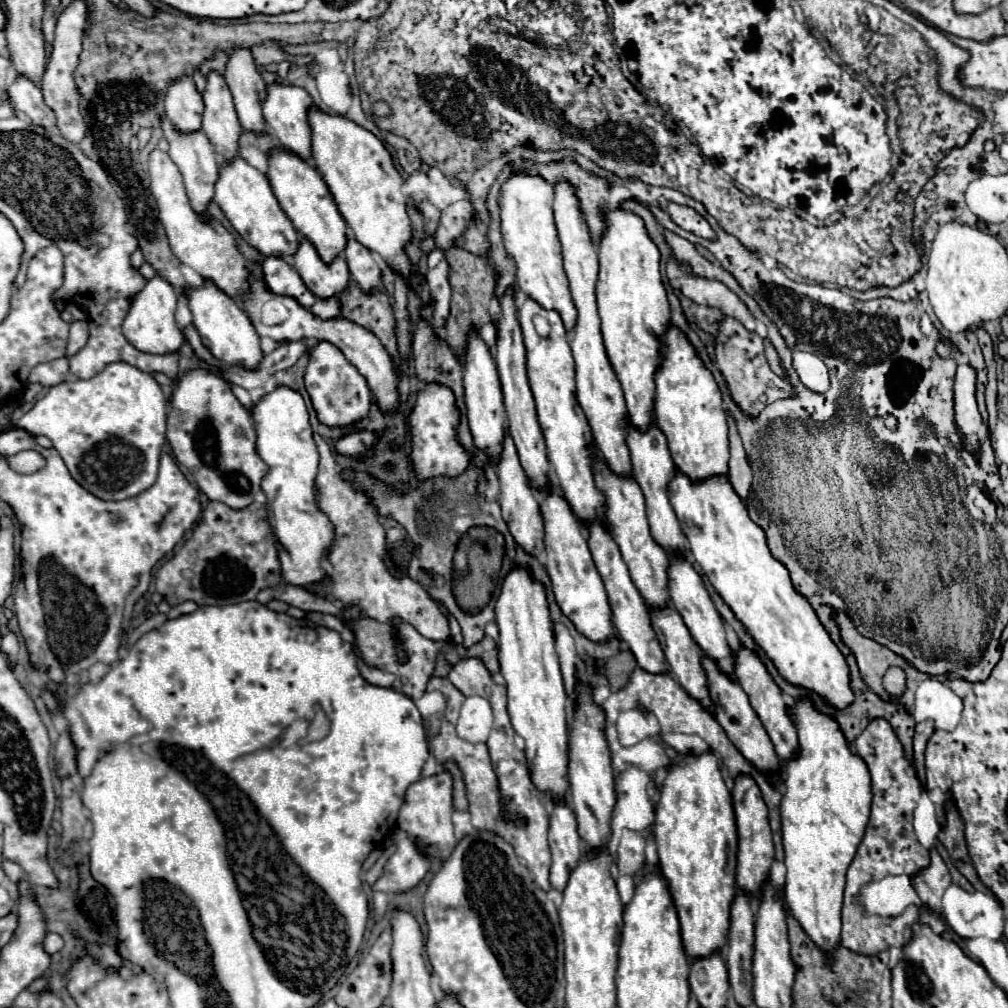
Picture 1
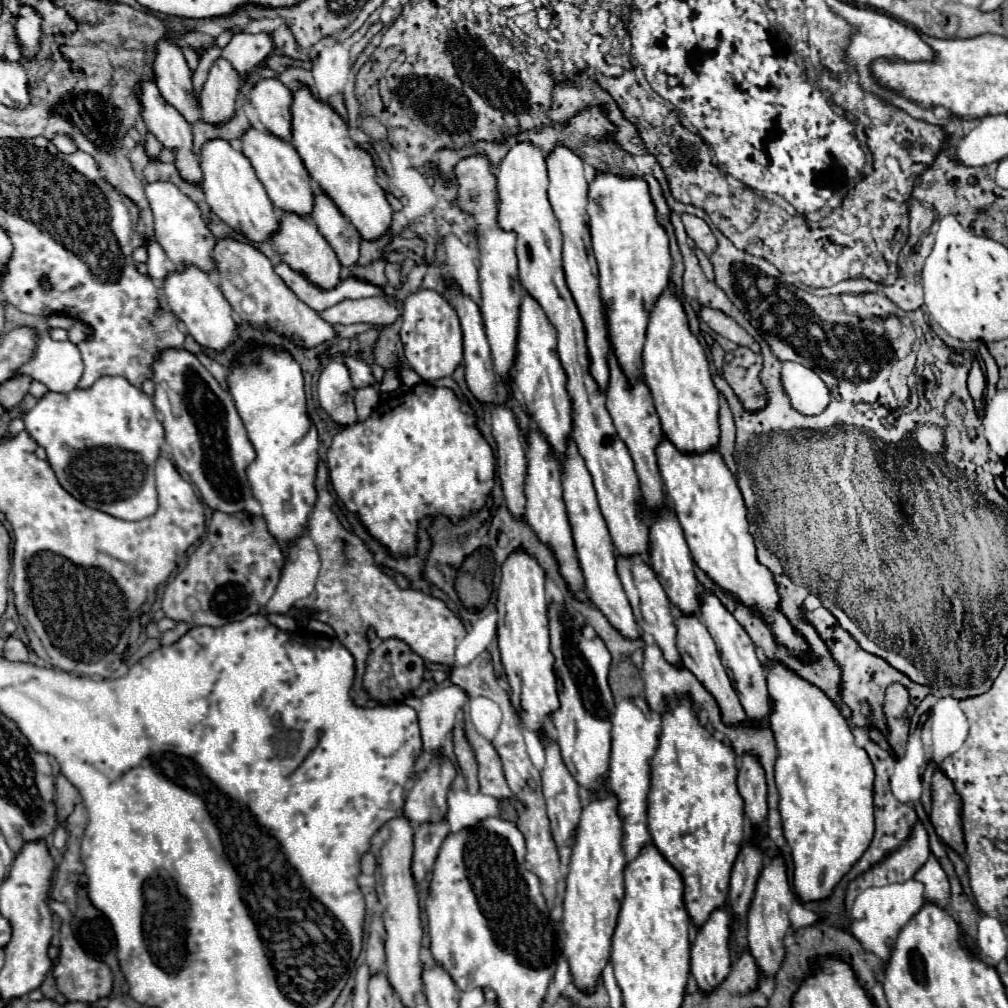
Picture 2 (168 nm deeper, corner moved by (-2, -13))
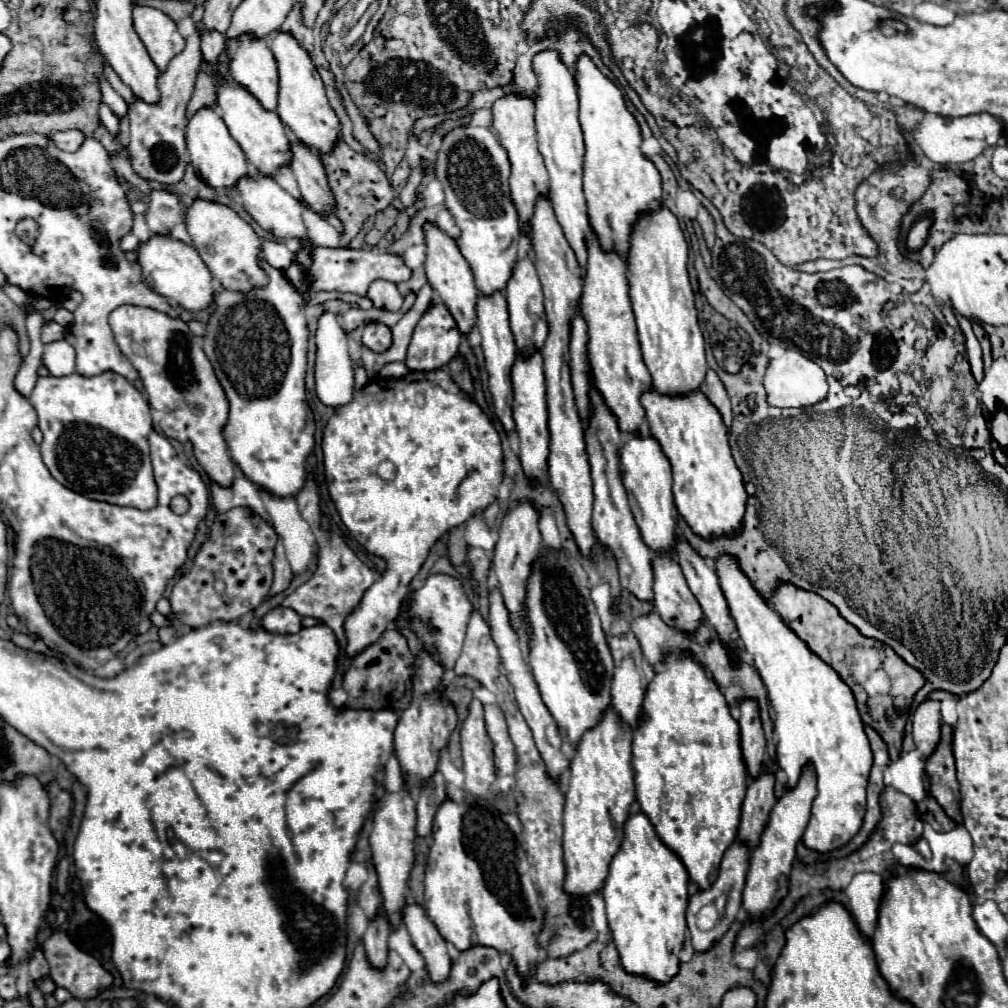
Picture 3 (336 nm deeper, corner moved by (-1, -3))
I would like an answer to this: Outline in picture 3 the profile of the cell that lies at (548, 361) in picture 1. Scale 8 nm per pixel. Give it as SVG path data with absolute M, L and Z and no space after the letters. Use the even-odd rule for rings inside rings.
M529 254L515 262L513 274L511 274L511 278L509 278L507 286L505 286L505 296L507 296L507 304L509 304L511 330L515 334L515 342L517 342L519 352L541 350L543 348L543 342L547 338L547 316L545 316L545 310L543 310L541 282L539 282L535 264L529 258Z

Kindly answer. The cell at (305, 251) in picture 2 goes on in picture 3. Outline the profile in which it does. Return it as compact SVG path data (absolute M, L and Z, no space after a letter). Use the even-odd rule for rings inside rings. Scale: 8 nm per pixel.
M243 176L233 186L233 192L241 198L243 208L253 216L253 220L267 232L273 232L277 238L307 238L305 224L301 220L301 202L285 192L271 176Z

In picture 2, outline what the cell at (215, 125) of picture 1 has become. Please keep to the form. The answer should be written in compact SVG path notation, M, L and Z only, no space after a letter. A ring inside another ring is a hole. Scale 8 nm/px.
M218 58L210 68L208 80L200 92L202 120L208 124L224 124L232 112L236 112L236 98L240 90L240 78L228 60Z

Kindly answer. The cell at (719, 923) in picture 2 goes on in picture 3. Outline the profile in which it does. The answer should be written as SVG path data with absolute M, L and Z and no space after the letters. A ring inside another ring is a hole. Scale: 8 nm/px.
M735 840L735 842L727 848L727 852L725 852L725 856L723 856L723 860L721 860L717 880L715 880L707 890L699 890L699 892L695 892L695 894L689 898L687 926L689 926L689 930L691 930L691 944L693 944L693 950L695 950L695 952L705 952L705 950L709 950L709 948L727 932L727 928L729 928L729 926L733 924L733 920L737 918L737 914L739 914L739 910L741 910L741 904L743 904L743 902L741 902L741 896L743 896L743 888L745 888L747 868L749 868L749 854L751 854L749 846L743 844L743 842L739 842L739 840ZM707 904L713 904L713 906L717 908L719 920L717 920L717 924L715 924L709 932L703 932L703 930L697 928L695 918L697 918L697 912L699 912L703 906L707 906Z

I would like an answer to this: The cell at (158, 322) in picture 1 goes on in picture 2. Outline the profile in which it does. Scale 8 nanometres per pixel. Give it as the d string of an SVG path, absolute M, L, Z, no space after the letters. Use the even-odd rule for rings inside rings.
M148 242L146 248L148 248L148 262L146 262L146 266L148 266L148 274L150 274L154 280L162 282L162 280L168 276L166 254L164 254L164 250L160 248L158 242Z

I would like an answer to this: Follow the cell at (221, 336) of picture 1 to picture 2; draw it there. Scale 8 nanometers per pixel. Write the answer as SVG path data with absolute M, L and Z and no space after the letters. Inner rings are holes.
M188 266L178 274L170 274L162 282L162 290L164 290L164 300L168 310L172 310L172 314L186 324L188 334L194 336L194 340L202 348L208 348L220 354L240 338L240 330L238 330L238 324L234 322L228 300L220 292L220 288L210 280L210 276L200 268Z

